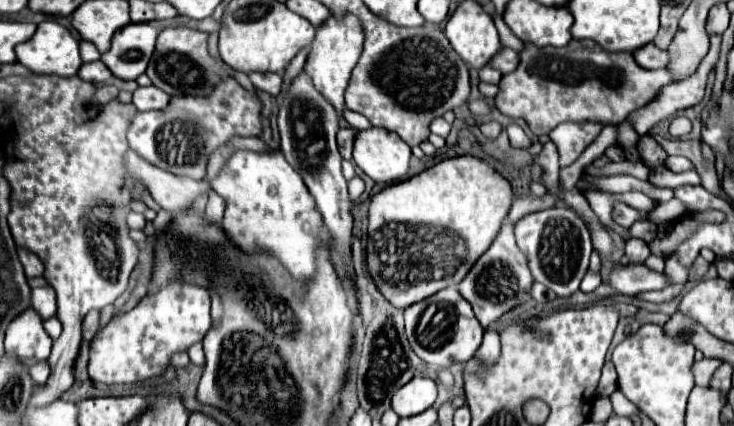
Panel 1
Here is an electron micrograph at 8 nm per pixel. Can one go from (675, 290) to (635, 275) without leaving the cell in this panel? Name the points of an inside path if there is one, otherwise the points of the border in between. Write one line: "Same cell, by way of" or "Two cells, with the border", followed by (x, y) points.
Two cells, with the border (636, 297), (638, 294), (645, 293), (647, 291), (663, 290), (671, 284)

